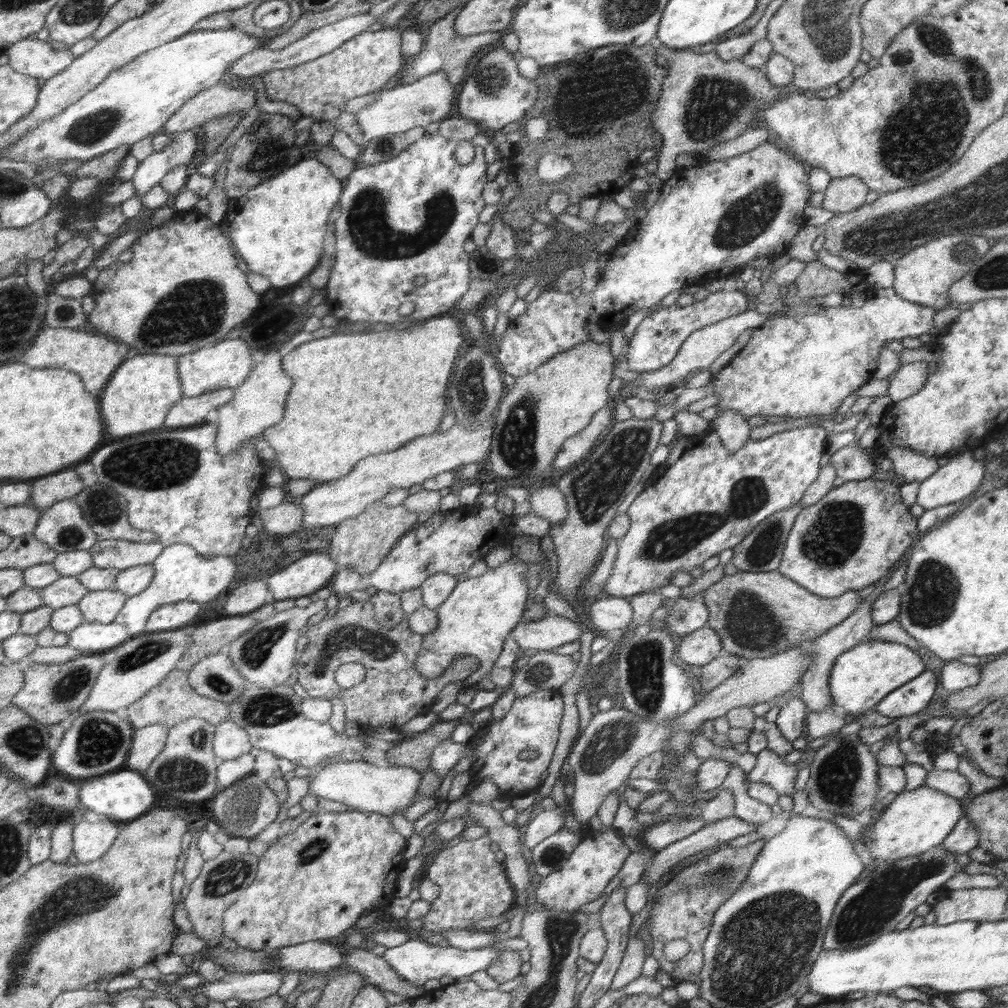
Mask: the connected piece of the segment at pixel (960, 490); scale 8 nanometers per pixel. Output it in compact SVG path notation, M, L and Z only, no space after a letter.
M971 452L950 457L946 466L920 483L917 502L926 510L958 502L972 495L985 473L983 461L975 460Z

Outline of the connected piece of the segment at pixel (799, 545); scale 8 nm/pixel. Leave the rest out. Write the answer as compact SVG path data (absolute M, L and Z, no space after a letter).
M872 479L846 481L798 513L777 571L814 595L836 598L886 576L920 535L917 518L902 502L898 484Z

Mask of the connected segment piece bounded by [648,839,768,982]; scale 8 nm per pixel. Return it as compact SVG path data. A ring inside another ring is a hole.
M760 839L744 848L722 846L711 856L692 863L690 867L670 880L666 886L656 890L654 905L652 905L650 918L648 918L650 936L653 940L650 956L659 963L660 969L673 976L674 980L681 982L690 980L691 976L700 975L705 954L706 942L704 940L710 932L712 916L714 916L716 908L732 898L747 882L752 867L755 866L754 864L767 842L766 839ZM678 939L684 939L690 944L690 952L681 960L674 962L666 960L665 945Z

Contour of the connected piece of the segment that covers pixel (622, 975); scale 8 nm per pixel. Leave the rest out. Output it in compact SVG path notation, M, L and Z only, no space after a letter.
M627 935L627 937L628 948L626 955L619 964L618 974L614 975L608 992L624 988L626 984L641 976L643 971L643 964L647 959L646 954L644 954L644 940L638 938L638 936Z

